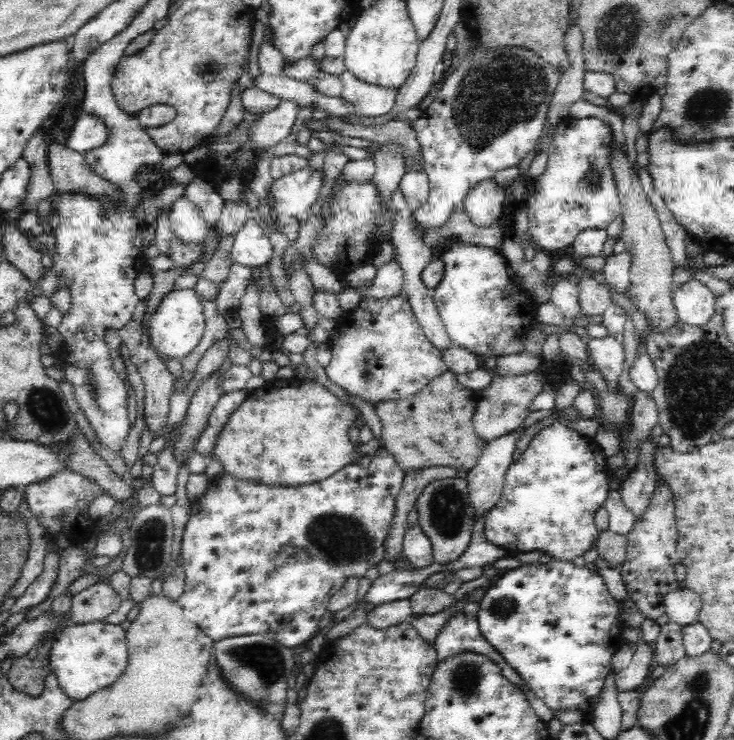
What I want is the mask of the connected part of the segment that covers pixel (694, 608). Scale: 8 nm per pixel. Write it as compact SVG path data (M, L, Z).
M682 587L664 597L665 614L670 621L683 627L697 621L702 599L697 592Z

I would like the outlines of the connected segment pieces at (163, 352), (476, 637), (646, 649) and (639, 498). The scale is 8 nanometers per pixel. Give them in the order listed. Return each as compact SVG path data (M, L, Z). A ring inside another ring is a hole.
M172 289L160 302L152 314L149 323L148 337L154 353L165 362L167 358L179 359L190 354L204 336L204 315L202 304L194 290Z
M462 612L456 613L441 628L433 646L436 651L436 665L452 655L468 651L486 655L488 659L492 659L500 667L502 674L512 684L515 684L526 694L531 708L543 717L547 717L545 703L532 692L524 679L504 660L499 651L484 639L483 634L480 633L476 617L466 617L466 615L462 615Z
M639 637L636 646L637 650L633 653L631 663L622 672L615 674L616 694L637 689L644 682L644 678L648 676L654 664L653 647L644 643L642 637Z
M650 439L640 446L638 465L618 488L622 502L626 509L635 515L635 520L644 516L656 492L655 488L658 484L657 470L655 470L656 449Z

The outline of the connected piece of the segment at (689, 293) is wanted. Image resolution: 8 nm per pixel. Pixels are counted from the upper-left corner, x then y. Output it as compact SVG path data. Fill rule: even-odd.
M693 276L680 288L673 290L673 305L679 320L690 326L704 326L716 314L716 297L701 281Z

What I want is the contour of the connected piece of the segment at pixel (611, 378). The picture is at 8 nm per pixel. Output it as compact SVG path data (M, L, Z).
M612 335L605 337L588 337L584 343L590 360L596 369L601 373L608 388L613 392L619 392L618 378L624 370L624 349L620 338Z

